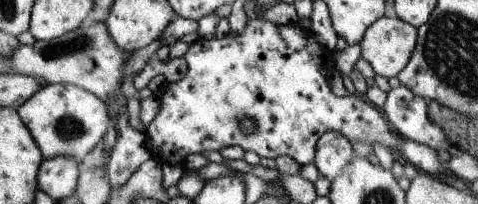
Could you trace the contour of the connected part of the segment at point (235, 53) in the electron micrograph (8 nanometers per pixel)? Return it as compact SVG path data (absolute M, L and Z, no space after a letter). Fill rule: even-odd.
M252 18L247 19L244 30L238 34L229 31L221 39L212 38L209 40L197 39L193 43L190 43L188 50L182 56L185 59L187 68L186 73L175 82L167 82L163 85L163 88L159 91L158 101L159 108L156 112L154 118L148 123L143 129L143 133L148 140L148 149L150 149L150 155L155 156L155 160L161 163L162 166L170 164L180 164L184 157L189 153L201 153L214 150L219 151L220 148L226 147L227 145L238 145L242 151L253 151L258 155L258 157L268 157L275 158L280 155L280 157L291 157L298 163L299 166L309 164L313 161L314 147L316 147L316 140L323 133L338 132L341 133L350 143L355 141L366 142L368 145L372 146L373 141L380 141L384 147L387 147L389 151L398 150L405 157L407 164L411 164L415 167L417 171L426 172L431 176L436 176L441 178L445 175L451 175L450 171L447 169L446 163L438 163L436 160L436 151L428 145L422 145L422 143L416 143L415 141L404 140L402 137L398 137L391 129L390 126L382 117L382 113L379 112L377 108L372 107L370 104L362 102L360 99L356 98L352 94L349 97L343 96L339 97L328 88L328 80L330 73L334 68L333 56L324 46L321 46L316 40L312 32L308 28L303 28L294 24L280 25L272 23L271 21L265 20L264 18ZM250 120L255 125L255 128L250 132L245 134L241 130L241 121Z

